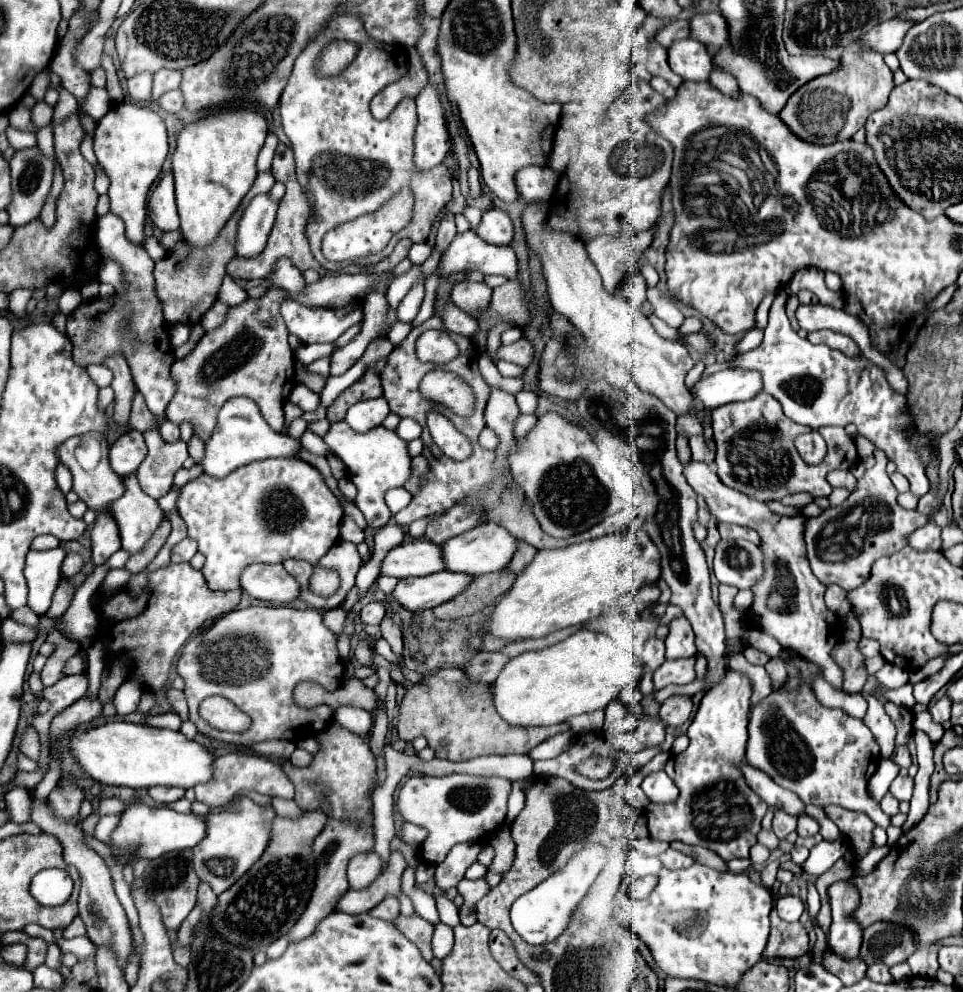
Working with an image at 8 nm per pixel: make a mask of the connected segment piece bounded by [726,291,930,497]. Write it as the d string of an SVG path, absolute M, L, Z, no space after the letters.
M778 291L770 307L770 325L766 327L760 347L736 353L726 363L730 369L758 371L762 377L762 389L780 401L786 417L808 427L824 425L848 425L854 423L860 435L866 435L874 445L886 451L888 459L898 465L898 471L908 477L910 491L922 497L930 489L930 481L914 453L914 445L908 441L906 417L900 415L900 407L906 397L892 391L884 371L864 357L852 359L844 353L830 349L828 345L812 345L808 339L800 339L784 313L786 291Z

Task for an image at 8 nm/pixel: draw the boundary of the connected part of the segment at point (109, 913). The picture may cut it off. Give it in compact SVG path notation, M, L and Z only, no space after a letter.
M34 801L32 803L32 821L46 833L54 835L62 847L64 847L64 853L66 853L66 863L70 865L76 865L78 873L80 873L80 879L82 879L82 885L80 885L80 899L78 899L78 907L80 907L80 917L88 929L88 939L100 947L100 945L108 945L116 959L118 959L118 965L120 969L124 971L126 965L128 965L128 959L130 955L134 953L134 943L132 943L132 933L130 933L130 923L128 923L128 917L124 913L124 907L120 905L116 893L114 893L114 887L112 887L112 875L110 875L110 869L108 865L104 863L104 859L94 853L92 849L88 849L84 843L82 843L82 833L74 827L74 823L64 823L60 819L54 819L50 809L48 809L48 803L38 803Z

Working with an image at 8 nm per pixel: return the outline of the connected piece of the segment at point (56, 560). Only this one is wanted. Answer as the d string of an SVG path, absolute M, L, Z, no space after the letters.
M56 547L50 551L34 551L30 549L26 555L24 565L24 577L28 581L28 607L42 615L50 609L50 601L54 595L54 589L60 581L60 565L64 561L66 553L64 549Z

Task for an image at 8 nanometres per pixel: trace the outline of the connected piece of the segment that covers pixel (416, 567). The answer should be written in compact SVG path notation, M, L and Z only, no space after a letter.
M406 541L386 553L380 563L380 575L390 575L396 579L422 577L438 573L444 569L440 559L440 547L430 541Z

